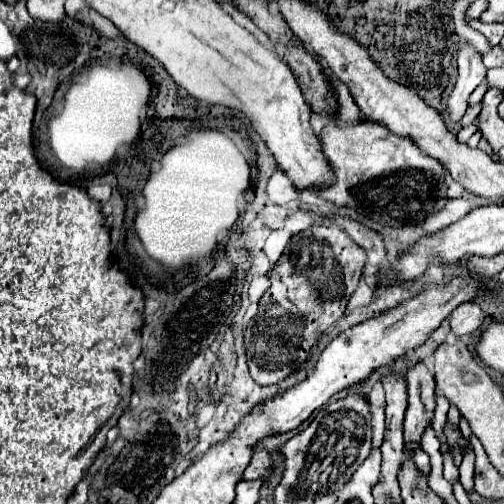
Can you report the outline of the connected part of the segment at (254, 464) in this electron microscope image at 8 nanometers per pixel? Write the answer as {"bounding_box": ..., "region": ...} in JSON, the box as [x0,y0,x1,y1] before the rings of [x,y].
{"bounding_box":[242,451,272,481],"region":[[[266,451],[252,453],[250,465],[246,467],[246,471],[244,471],[242,479],[244,479],[244,481],[248,481],[248,479],[260,479],[260,477],[264,477],[264,475],[268,473],[270,465],[272,465],[272,461],[270,461],[270,457],[268,457],[268,453],[266,453]]]}

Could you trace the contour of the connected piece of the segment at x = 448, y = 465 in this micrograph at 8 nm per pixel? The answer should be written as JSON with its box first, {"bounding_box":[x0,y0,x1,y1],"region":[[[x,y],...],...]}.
{"bounding_box":[442,445,460,485],"region":[[[442,445],[442,453],[444,453],[444,479],[454,485],[454,483],[460,481],[460,477],[458,477],[458,467],[456,467],[454,461],[448,457],[448,449],[444,449],[444,445]]]}

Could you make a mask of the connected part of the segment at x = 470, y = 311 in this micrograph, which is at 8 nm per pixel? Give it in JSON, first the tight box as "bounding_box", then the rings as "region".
{"bounding_box":[450,303,486,337],"region":[[[462,303],[450,313],[452,333],[458,337],[470,335],[480,329],[484,319],[486,319],[486,315],[478,303]]]}

